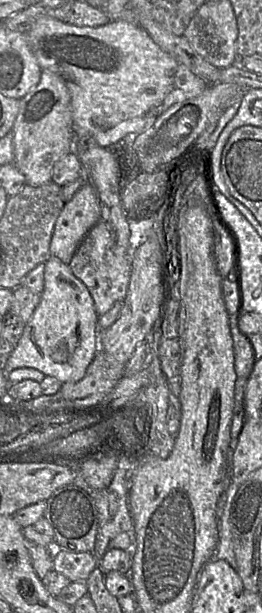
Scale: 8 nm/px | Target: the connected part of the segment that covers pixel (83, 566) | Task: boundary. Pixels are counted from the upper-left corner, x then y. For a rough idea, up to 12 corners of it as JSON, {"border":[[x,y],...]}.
{"border":[[57,548],[53,569],[71,582],[86,581],[98,567],[92,552]]}

